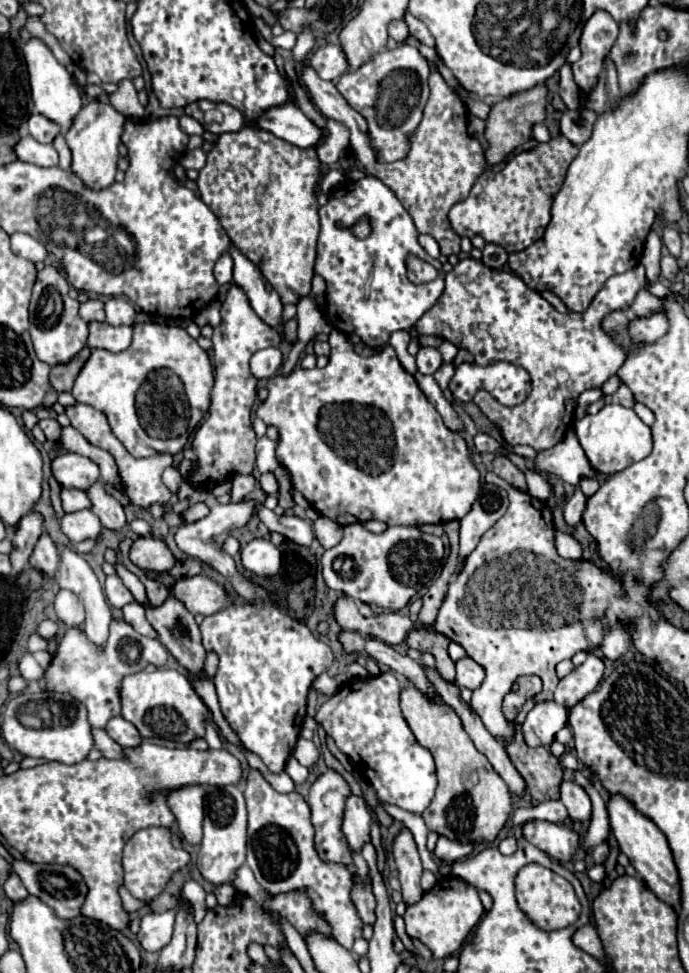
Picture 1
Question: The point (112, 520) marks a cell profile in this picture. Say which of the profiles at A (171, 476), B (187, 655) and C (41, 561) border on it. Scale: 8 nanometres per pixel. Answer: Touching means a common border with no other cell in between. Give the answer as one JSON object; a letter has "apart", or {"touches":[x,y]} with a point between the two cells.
{"A":"apart","B":"apart","C":"apart"}

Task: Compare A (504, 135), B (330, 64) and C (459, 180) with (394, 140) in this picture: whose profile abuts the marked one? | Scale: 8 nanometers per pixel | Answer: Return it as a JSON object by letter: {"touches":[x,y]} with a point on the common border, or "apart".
{"A":"apart","B":{"touches":[339,76]},"C":{"touches":[366,121]}}

